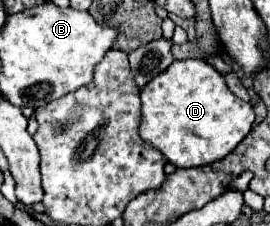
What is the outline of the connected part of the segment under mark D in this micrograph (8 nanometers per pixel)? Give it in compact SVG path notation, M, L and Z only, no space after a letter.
M174 60L168 70L150 80L142 90L142 118L138 134L176 168L212 164L228 156L252 130L254 110L236 98L220 72L204 60Z

